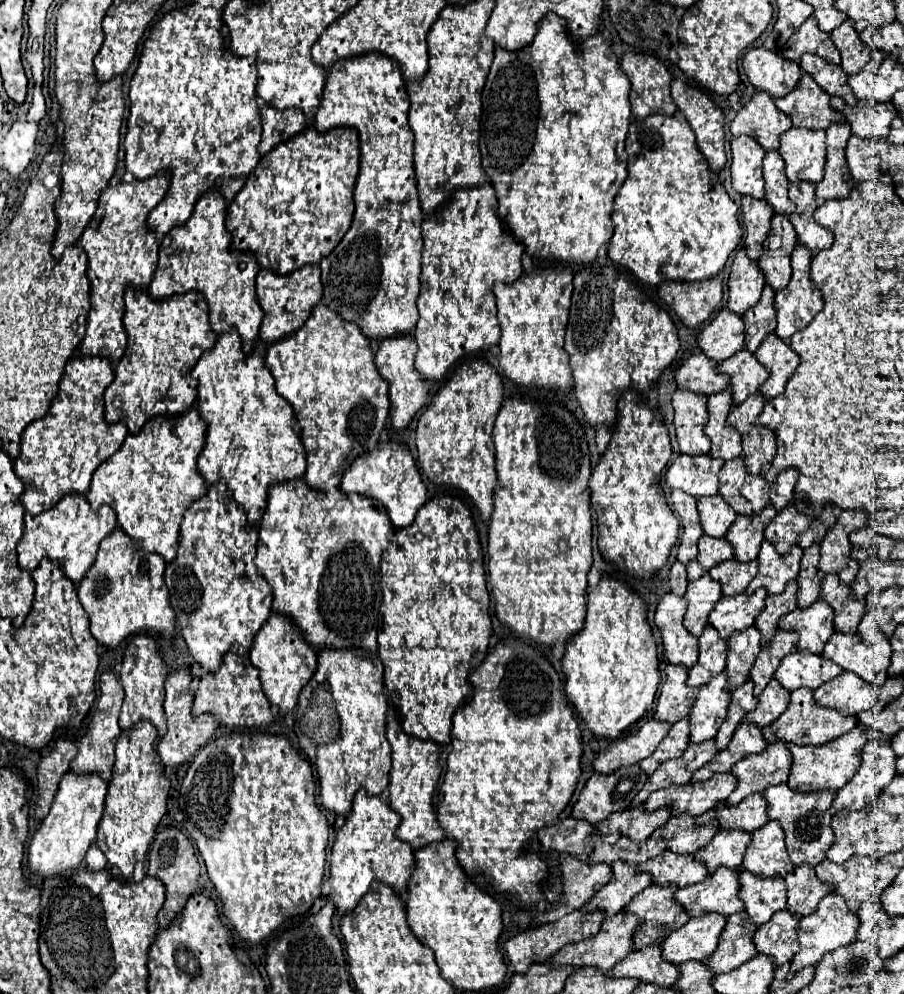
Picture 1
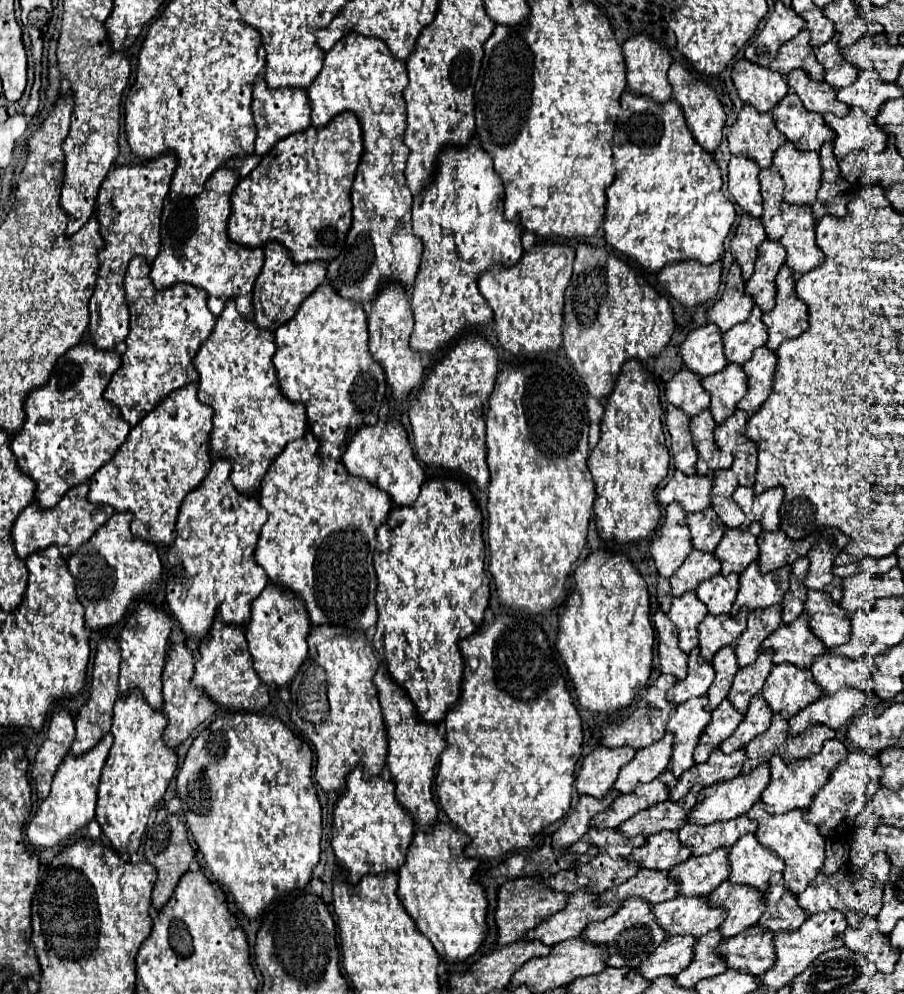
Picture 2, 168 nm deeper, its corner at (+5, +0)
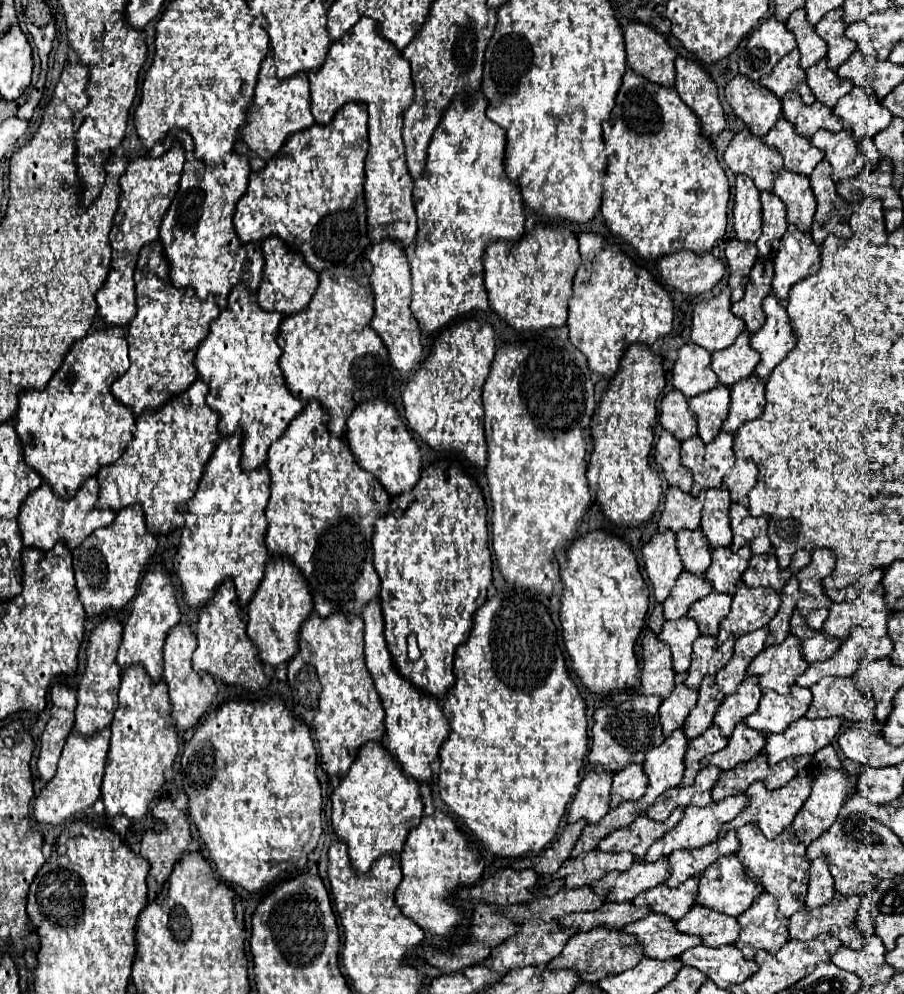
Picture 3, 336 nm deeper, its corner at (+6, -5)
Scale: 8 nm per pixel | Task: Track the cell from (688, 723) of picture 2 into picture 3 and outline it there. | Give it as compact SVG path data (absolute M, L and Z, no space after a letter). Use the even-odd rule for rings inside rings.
M676 729L668 739L664 739L662 745L652 747L652 751L648 751L644 761L644 771L648 775L648 789L646 789L646 795L640 799L642 807L650 807L664 791L680 785L684 775L684 751L688 749L688 743L690 739L684 735L684 729Z

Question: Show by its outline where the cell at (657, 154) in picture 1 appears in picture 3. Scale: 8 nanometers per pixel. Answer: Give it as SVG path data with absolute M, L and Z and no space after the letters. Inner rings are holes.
M626 71L616 105L604 123L604 141L608 167L602 195L602 215L610 233L628 243L642 259L656 261L680 249L704 255L726 235L730 185L724 169L716 161L710 139L702 137L698 119L678 97L674 87L662 87L646 81L634 71Z

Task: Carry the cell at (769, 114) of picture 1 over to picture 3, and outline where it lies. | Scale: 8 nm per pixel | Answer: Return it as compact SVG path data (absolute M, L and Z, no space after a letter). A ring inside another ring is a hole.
M748 127L738 131L724 151L724 161L732 173L744 173L752 177L760 191L772 191L774 179L784 163L778 151L772 151L758 135L752 135Z

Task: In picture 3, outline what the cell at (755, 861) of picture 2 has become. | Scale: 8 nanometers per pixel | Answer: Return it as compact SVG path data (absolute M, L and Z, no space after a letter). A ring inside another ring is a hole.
M732 853L724 855L724 859L718 859L702 873L696 903L736 917L742 915L758 895L760 883L752 883L752 879L744 875L740 859Z

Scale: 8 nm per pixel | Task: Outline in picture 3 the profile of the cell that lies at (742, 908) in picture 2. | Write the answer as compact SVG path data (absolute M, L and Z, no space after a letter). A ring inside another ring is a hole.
M692 907L684 919L676 923L678 931L692 933L702 937L708 947L722 947L736 943L736 935L740 935L740 923L736 917L720 915L720 911L712 911L706 907Z

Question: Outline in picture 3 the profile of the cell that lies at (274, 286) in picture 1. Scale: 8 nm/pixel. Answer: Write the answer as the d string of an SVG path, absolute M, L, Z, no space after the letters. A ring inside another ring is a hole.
M268 237L266 241L262 241L262 251L264 251L264 275L262 275L262 283L258 287L258 305L264 311L278 311L284 317L288 315L296 315L300 311L304 311L304 307L308 307L316 287L318 287L318 273L312 271L302 255L288 251L288 247L276 239L276 237Z

